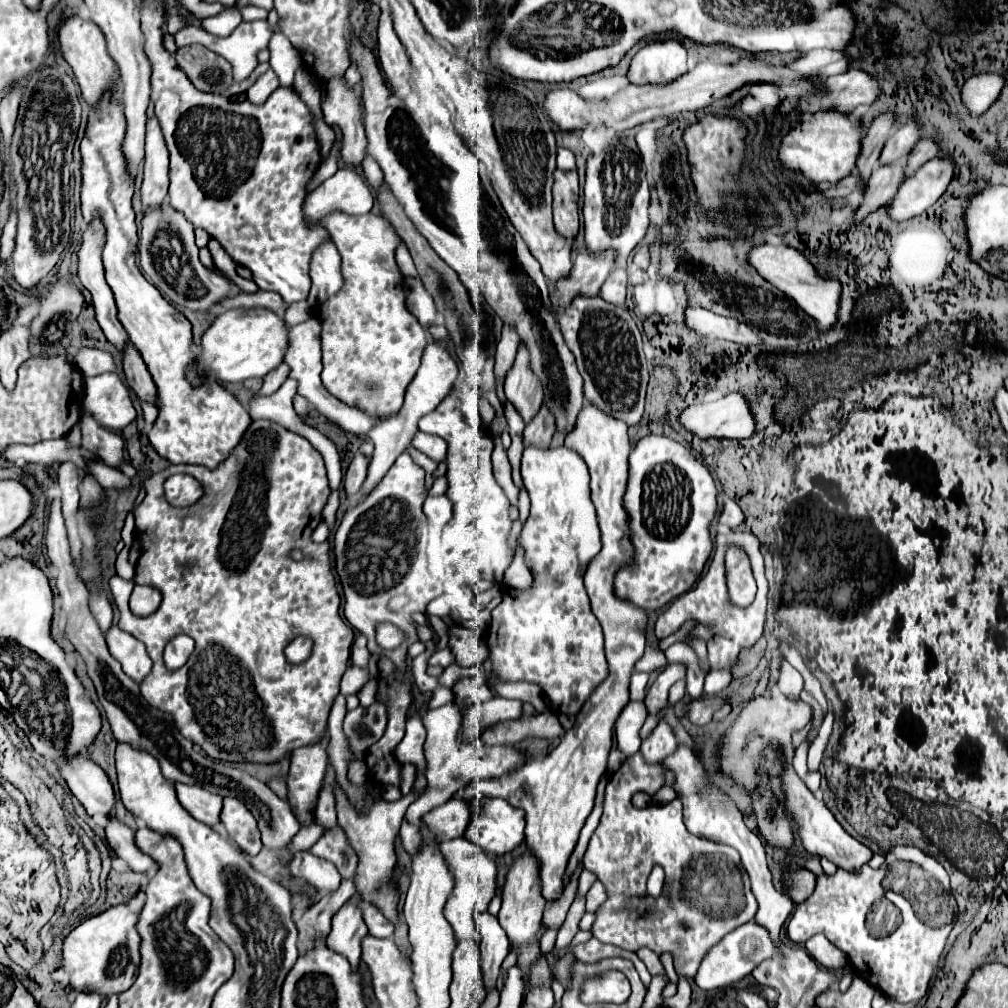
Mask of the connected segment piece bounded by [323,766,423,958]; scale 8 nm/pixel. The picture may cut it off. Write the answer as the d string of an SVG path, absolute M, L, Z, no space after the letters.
M331 766L327 768L323 782L329 784L329 786L333 786L337 822L343 828L349 846L357 854L357 870L355 870L355 878L353 878L355 880L355 894L361 894L361 898L365 902L371 902L373 906L377 906L385 914L385 918L389 918L393 922L393 926L395 926L393 940L399 946L399 950L403 952L403 956L409 958L411 944L407 940L407 924L405 924L405 920L401 920L399 910L397 910L397 906L399 906L399 888L397 888L397 882L395 882L395 862L397 862L397 856L395 856L395 838L399 836L399 826L401 826L401 820L405 816L407 806L411 802L415 802L423 792L421 790L411 790L401 800L387 802L387 800L381 798L381 790L379 788L373 789L370 793L375 796L374 805L367 816L359 816L357 810L353 808L353 804L349 802L347 794L343 792L343 788L339 786L339 782L335 778L335 770Z

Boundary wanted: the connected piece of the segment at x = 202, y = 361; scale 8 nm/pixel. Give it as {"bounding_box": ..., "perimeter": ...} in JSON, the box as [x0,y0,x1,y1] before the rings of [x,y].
{"bounding_box":[185,308,287,386],"perimeter":[[[233,308],[215,318],[201,338],[201,352],[197,360],[187,366],[185,378],[197,386],[203,378],[213,378],[219,384],[243,382],[247,378],[263,378],[267,372],[283,362],[287,350],[287,324],[273,312],[263,308],[241,310]]]}

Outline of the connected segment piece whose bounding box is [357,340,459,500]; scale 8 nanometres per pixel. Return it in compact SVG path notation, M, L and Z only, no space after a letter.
M431 340L431 342L427 344L425 352L423 352L421 366L419 366L415 378L411 380L411 384L409 384L409 388L407 388L403 408L401 408L395 416L383 420L383 422L379 422L379 424L375 424L375 426L371 428L371 432L369 432L369 438L371 438L371 442L375 444L375 452L373 452L373 456L371 456L369 470L367 470L367 478L365 478L365 482L363 482L361 490L359 490L357 500L363 500L365 496L369 496L371 490L377 488L377 484L383 480L383 476L387 474L387 470L389 470L389 468L393 466L393 462L397 460L397 456L411 444L413 434L419 430L417 422L419 422L425 414L433 412L433 410L441 404L441 400L449 394L449 390L451 390L451 386L453 386L453 382L455 382L455 378L457 378L457 372L459 372L459 368L457 368L457 362L453 360L453 356L451 356L449 350L447 350L447 342Z

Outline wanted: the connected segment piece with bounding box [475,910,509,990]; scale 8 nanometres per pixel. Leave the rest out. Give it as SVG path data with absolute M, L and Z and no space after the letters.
M487 910L475 914L475 924L477 924L477 936L479 936L479 950L483 956L485 986L487 990L491 990L497 982L501 962L509 954L509 938L501 928L499 920Z

